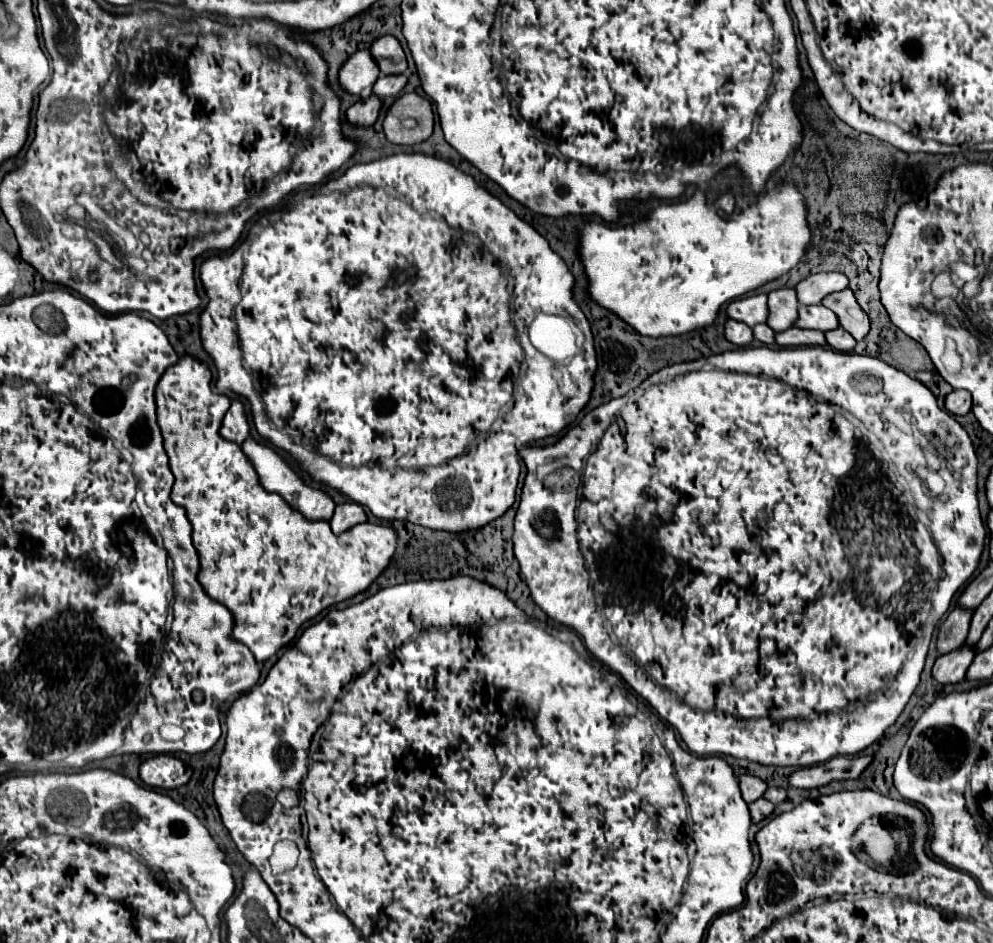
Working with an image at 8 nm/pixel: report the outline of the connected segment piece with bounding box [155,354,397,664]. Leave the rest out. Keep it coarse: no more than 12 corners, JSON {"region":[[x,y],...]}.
{"region":[[181,356],[155,402],[201,562],[259,664],[365,592],[393,526],[335,536],[219,434],[231,400]]}

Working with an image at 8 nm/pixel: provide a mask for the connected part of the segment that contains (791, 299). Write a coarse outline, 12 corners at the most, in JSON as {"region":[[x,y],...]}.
{"region":[[793,288],[769,294],[769,326],[793,328],[799,300]]}

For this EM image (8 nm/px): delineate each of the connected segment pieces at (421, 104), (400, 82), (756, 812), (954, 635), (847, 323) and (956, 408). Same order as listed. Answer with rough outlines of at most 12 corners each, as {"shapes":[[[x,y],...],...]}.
{"shapes":[[[401,94],[383,128],[393,144],[419,144],[433,132],[431,102]],[[405,74],[379,76],[373,92],[397,96],[407,84]],[[761,798],[749,804],[753,822],[771,816],[775,804]],[[957,606],[939,628],[941,654],[967,640],[973,610]],[[849,288],[825,296],[823,306],[857,342],[869,334],[869,316]],[[953,390],[945,398],[951,414],[967,414],[971,410],[971,394]]]}

